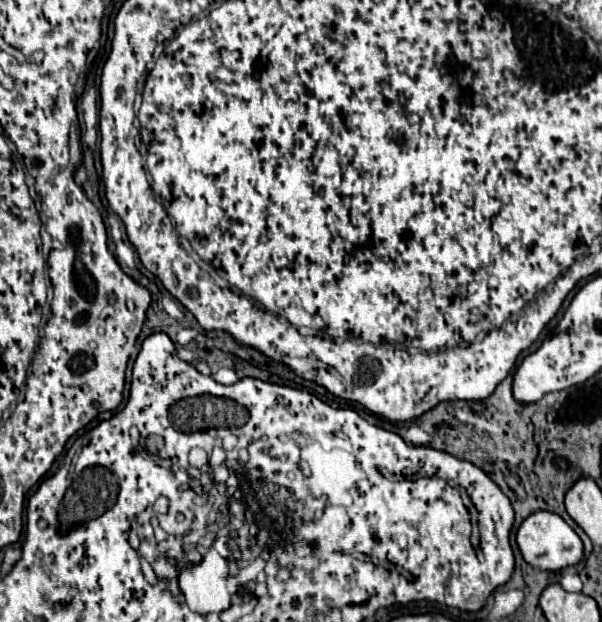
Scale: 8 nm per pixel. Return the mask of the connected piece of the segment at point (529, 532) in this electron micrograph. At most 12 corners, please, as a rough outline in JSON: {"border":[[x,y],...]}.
{"border":[[561,516],[523,520],[517,546],[543,570],[573,566],[583,542]]}

